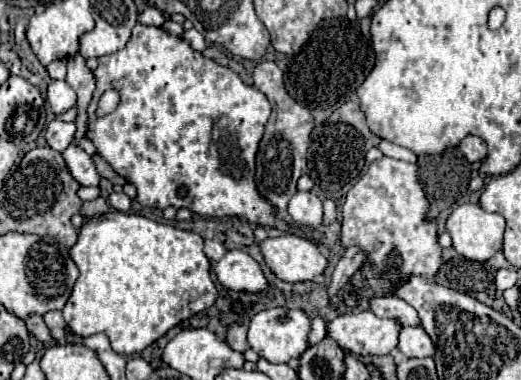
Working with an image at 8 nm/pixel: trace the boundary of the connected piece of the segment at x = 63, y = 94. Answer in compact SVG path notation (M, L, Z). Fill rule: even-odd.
M51 81L47 87L47 103L55 115L65 113L75 105L75 93L65 81Z

